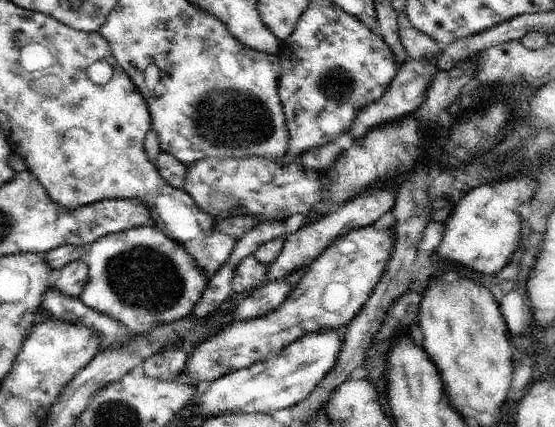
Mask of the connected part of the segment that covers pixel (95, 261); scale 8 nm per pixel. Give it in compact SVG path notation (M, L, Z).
M138 226L99 238L90 245L87 265L88 284L79 299L137 333L193 314L209 281L190 254L156 226Z

